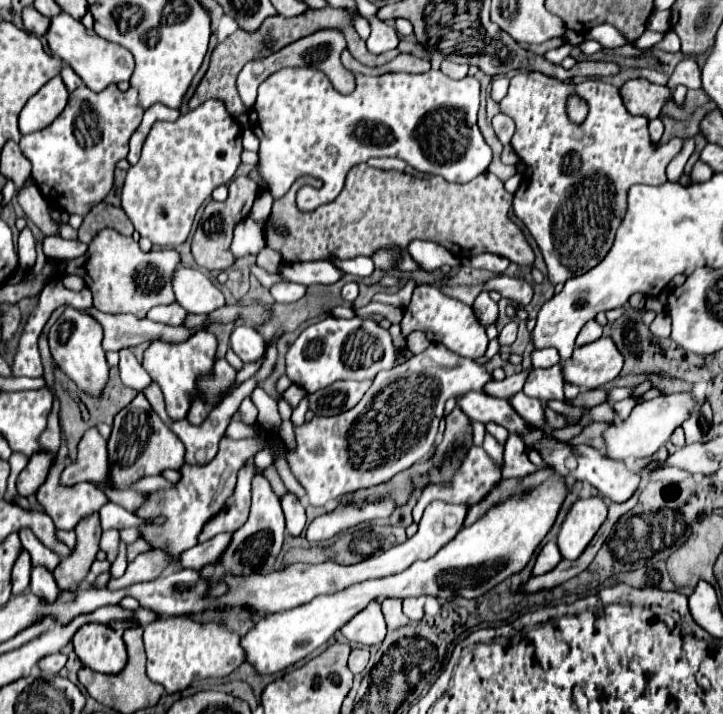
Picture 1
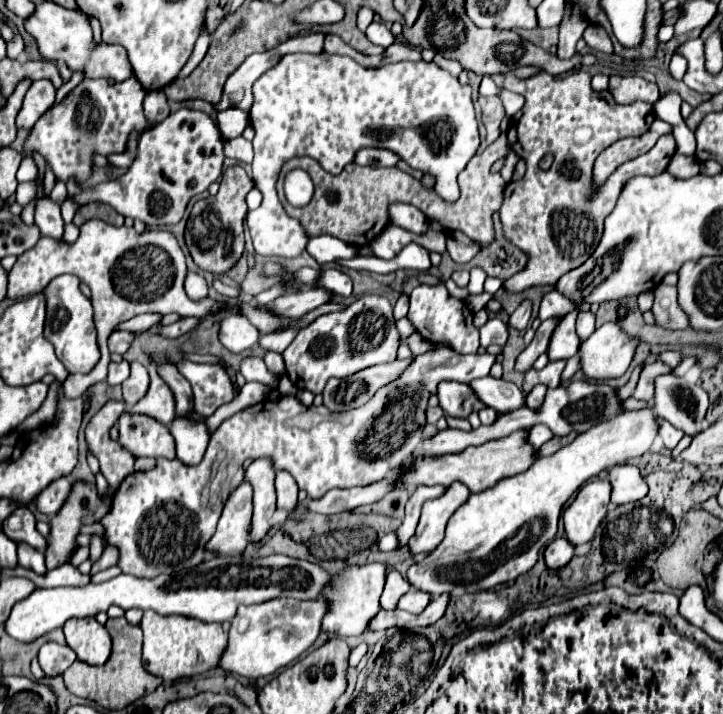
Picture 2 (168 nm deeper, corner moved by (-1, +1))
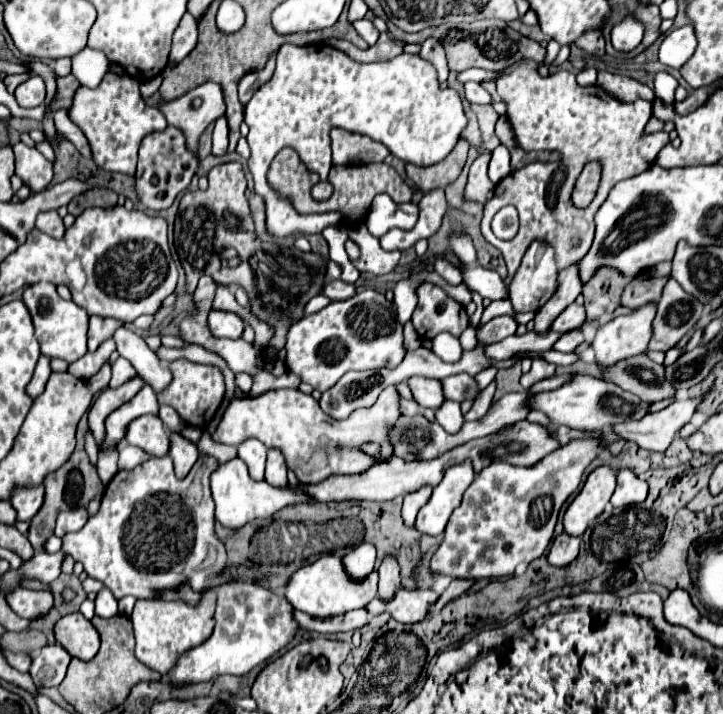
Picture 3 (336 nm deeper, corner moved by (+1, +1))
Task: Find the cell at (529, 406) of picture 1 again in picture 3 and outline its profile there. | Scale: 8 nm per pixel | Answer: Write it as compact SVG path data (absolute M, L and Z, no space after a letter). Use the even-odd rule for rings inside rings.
M466 374L448 376L446 380L440 380L440 384L442 384L442 392L448 400L464 402L464 400L474 400L478 396L474 378L466 376Z

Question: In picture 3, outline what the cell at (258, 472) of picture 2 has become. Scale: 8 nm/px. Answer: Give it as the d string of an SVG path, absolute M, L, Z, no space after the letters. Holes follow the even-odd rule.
M246 440L238 444L238 458L246 462L248 472L254 480L264 480L264 464L266 464L268 448L260 440Z

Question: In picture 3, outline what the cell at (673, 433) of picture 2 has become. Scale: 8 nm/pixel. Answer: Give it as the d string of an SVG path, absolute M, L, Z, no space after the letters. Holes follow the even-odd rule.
M686 398L686 400L676 400L668 408L648 414L638 422L624 422L624 424L614 424L610 426L610 432L618 432L622 440L636 442L640 448L654 450L654 452L664 452L678 430L690 422L692 414L696 412L700 400L698 398Z

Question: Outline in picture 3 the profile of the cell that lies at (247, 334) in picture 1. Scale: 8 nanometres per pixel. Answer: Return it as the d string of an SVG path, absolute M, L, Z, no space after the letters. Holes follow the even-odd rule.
M210 310L208 314L208 328L218 338L240 338L244 330L244 320L234 312L222 312L222 310Z

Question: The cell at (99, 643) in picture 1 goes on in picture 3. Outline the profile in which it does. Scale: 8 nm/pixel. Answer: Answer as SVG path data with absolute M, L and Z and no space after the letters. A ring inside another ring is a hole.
M80 612L62 616L54 626L56 642L74 658L90 660L100 648L100 636Z

